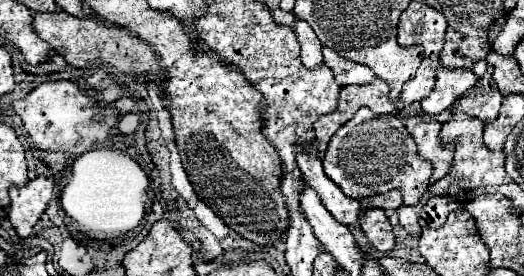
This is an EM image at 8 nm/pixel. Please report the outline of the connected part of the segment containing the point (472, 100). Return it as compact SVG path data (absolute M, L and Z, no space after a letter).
M487 72L481 78L481 90L477 92L477 86L471 88L463 98L459 98L451 112L453 114L469 114L475 116L483 122L493 122L499 116L499 108L501 108L501 92L497 90L497 86L491 80L491 72Z

